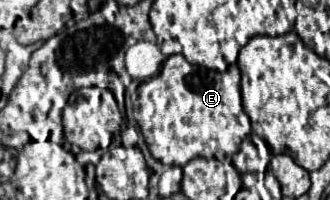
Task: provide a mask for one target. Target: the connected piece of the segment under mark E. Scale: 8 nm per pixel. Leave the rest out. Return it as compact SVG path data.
M173 54L165 60L161 72L139 84L139 108L137 108L137 124L141 134L149 146L149 152L155 160L165 166L185 166L193 158L223 158L227 154L235 154L239 150L241 140L251 132L249 116L241 104L239 90L241 72L237 64L231 64L227 72L213 72L201 66L189 64L183 54Z

